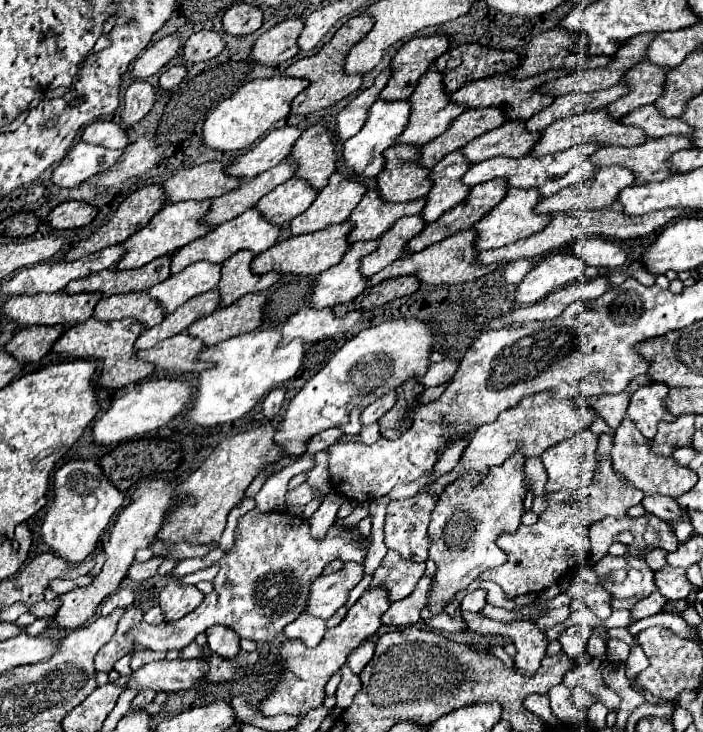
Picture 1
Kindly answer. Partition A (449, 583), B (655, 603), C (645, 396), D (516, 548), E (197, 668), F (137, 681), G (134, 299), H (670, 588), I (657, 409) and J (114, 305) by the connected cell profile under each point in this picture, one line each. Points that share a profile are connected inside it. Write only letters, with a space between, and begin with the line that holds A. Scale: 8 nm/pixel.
A
B
C I
D
E F
G J
H

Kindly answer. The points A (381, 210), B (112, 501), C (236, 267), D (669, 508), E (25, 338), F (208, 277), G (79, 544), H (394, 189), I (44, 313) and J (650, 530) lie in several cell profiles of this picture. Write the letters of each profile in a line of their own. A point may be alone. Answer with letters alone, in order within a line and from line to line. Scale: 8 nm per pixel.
A
B G
C
D
E
F
H
I
J

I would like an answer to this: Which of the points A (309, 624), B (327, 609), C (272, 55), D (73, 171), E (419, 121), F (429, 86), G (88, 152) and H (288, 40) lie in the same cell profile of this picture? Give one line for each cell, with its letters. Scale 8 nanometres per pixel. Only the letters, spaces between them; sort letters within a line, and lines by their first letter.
A
B
C H
D G
E F

